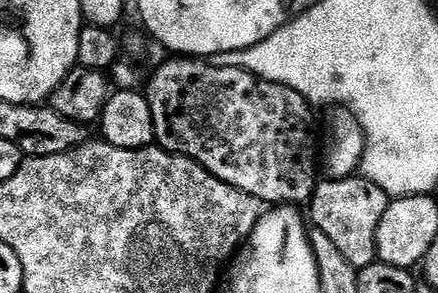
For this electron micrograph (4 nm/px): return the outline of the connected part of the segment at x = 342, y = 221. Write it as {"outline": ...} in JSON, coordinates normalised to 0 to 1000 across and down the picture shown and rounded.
{"outline":[[[760,601],[749,614],[753,621],[733,621],[717,642],[705,730],[751,840],[779,860],[788,881],[815,887],[822,867],[840,853],[845,863],[854,850],[861,768],[884,700],[884,662],[831,601]]]}

